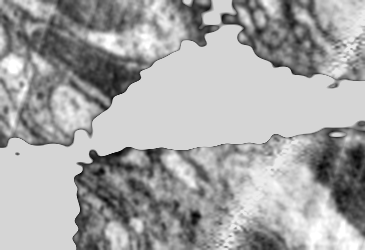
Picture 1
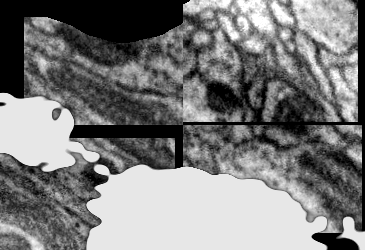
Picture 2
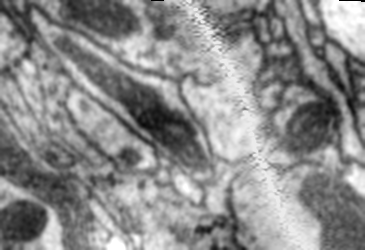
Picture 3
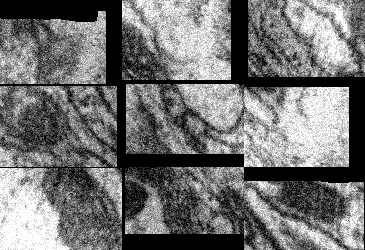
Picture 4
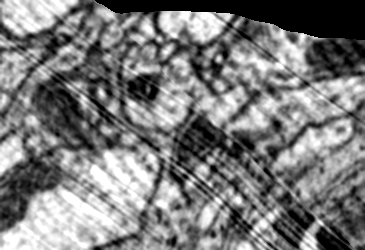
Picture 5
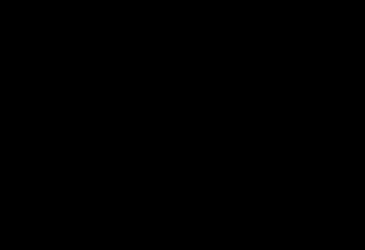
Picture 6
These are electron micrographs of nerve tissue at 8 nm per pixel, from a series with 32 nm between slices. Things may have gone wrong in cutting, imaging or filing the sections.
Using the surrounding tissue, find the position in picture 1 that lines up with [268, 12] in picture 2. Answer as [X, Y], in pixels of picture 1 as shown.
[286, 8]

